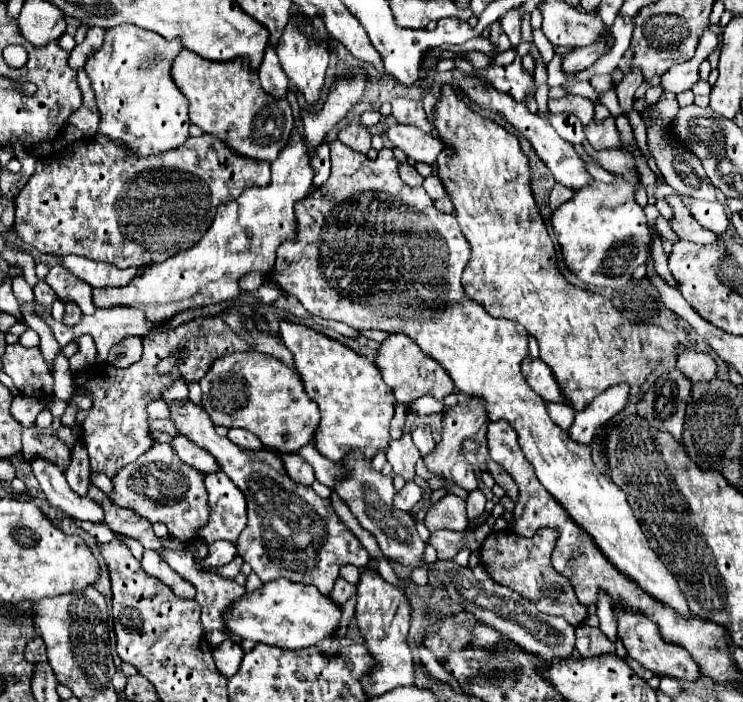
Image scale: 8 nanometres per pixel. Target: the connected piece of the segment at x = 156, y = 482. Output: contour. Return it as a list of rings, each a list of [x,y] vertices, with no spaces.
[[[154,444],[148,452],[166,452],[166,456],[156,460],[154,466],[144,466],[144,454],[142,454],[142,458],[118,470],[118,474],[112,478],[114,490],[108,494],[108,500],[120,508],[132,510],[134,514],[146,518],[152,524],[154,522],[166,524],[174,538],[192,544],[196,540],[196,530],[202,528],[210,516],[204,488],[204,474],[192,470],[176,456],[170,456],[172,452],[170,444]]]

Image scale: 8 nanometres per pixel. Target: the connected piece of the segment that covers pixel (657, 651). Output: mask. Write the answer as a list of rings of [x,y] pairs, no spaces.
[[[614,606],[614,616],[616,616],[616,624],[618,624],[618,638],[622,640],[630,658],[638,660],[644,668],[652,670],[656,676],[672,676],[672,678],[682,678],[682,680],[698,678],[698,666],[692,660],[692,656],[682,646],[678,646],[674,642],[666,642],[658,630],[658,624],[654,624],[640,610],[626,612],[624,608]]]

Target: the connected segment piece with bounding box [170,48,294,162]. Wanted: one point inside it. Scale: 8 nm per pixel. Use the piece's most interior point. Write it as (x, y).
(226, 100)

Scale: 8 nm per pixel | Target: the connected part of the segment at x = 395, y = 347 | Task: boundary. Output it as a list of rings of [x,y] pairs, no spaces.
[[[392,334],[388,336],[380,348],[378,348],[378,358],[376,358],[376,366],[382,372],[382,378],[386,382],[386,386],[392,388],[396,404],[404,404],[410,406],[416,398],[430,394],[436,400],[444,400],[444,396],[454,392],[454,384],[450,382],[450,376],[446,374],[446,370],[434,362],[432,358],[428,358],[408,336],[404,334]]]

